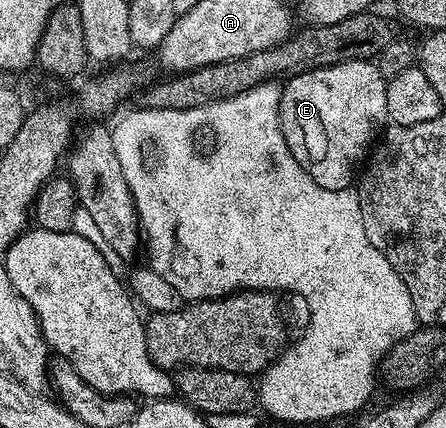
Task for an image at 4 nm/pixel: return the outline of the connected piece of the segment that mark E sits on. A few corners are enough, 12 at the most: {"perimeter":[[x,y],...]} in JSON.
{"perimeter":[[368,59],[287,78],[280,126],[318,182],[351,182],[388,121]]}

